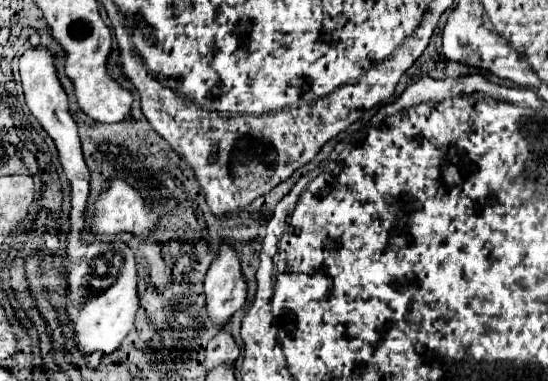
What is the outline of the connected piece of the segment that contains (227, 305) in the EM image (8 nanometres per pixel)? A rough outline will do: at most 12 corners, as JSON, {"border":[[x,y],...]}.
{"border":[[231,246],[205,278],[207,318],[223,328],[245,306],[247,282]]}

